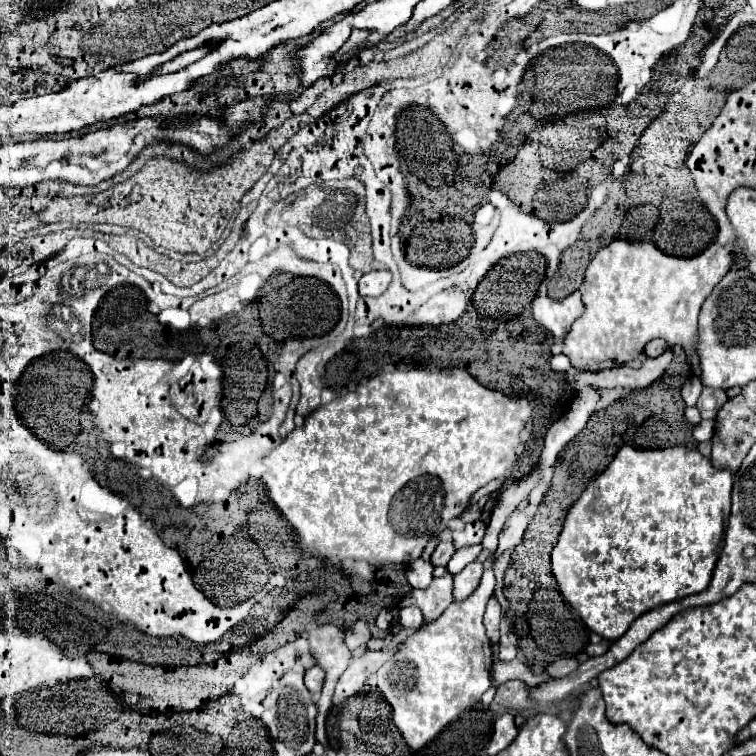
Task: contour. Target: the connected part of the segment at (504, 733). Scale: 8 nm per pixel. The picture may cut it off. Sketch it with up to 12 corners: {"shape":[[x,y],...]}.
{"shape":[[504,713],[494,723],[488,755],[506,749],[516,737],[514,715]]}

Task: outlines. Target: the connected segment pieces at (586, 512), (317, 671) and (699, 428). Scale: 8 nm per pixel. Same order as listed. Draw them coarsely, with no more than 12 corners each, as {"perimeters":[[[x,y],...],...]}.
{"perimeters":[[[624,445],[552,549],[606,641],[708,587],[732,473]],[[318,665],[306,671],[304,683],[310,693],[320,693],[324,671]],[[702,421],[694,427],[696,441],[710,441],[714,421]]]}

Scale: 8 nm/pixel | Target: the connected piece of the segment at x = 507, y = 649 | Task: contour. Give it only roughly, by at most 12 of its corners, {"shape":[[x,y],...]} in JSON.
{"shape":[[508,635],[500,637],[500,661],[516,659],[518,649]]}

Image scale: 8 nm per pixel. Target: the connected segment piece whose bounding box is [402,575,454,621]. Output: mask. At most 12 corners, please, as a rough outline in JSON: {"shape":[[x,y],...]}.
{"shape":[[452,575],[426,589],[412,589],[402,605],[422,609],[434,621],[452,603]]}

